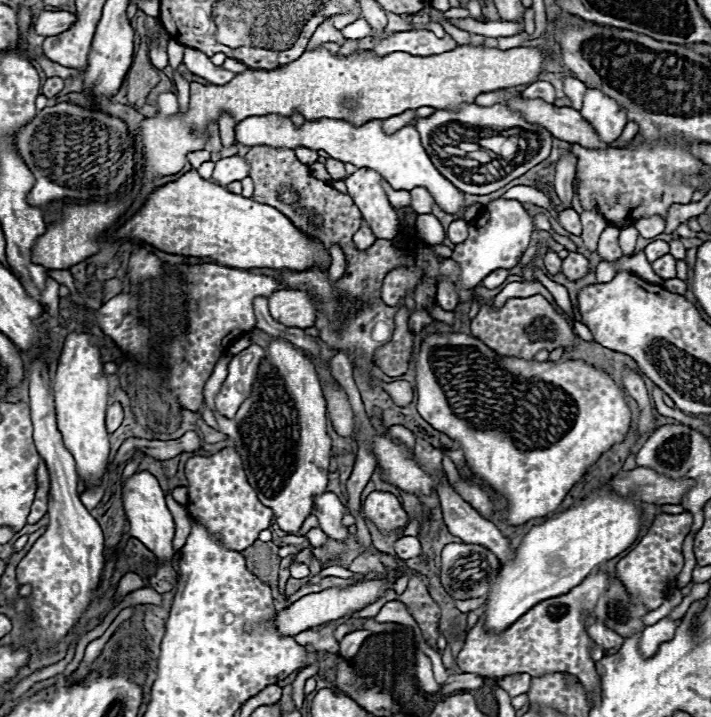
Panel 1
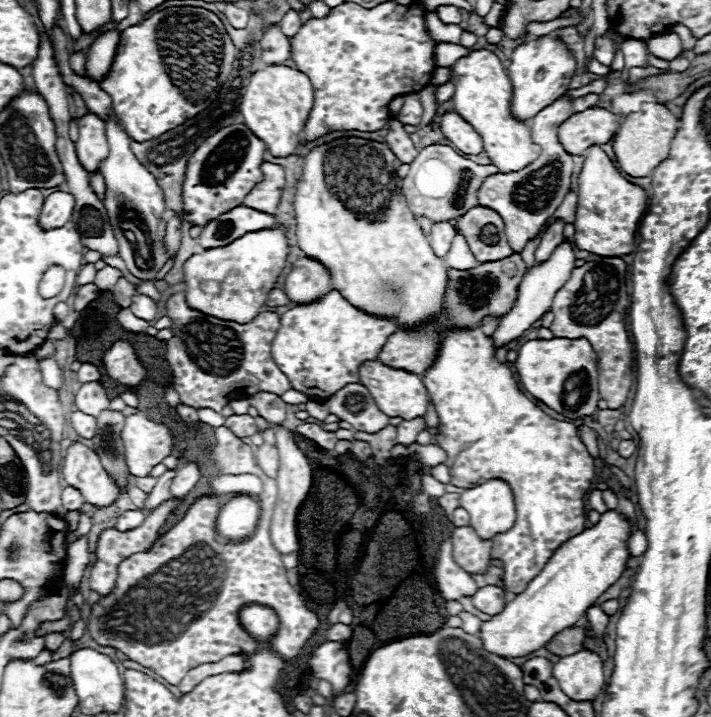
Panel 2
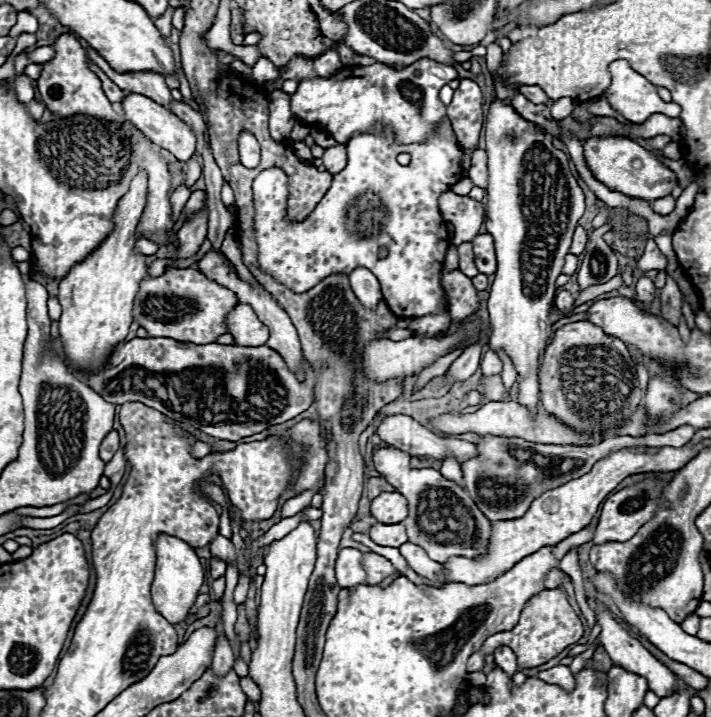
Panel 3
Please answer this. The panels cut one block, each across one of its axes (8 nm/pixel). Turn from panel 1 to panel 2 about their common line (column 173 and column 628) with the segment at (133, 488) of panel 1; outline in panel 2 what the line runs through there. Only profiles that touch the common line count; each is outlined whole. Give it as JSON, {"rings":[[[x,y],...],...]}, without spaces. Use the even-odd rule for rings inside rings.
{"rings":[[[618,510],[604,512],[598,524],[564,542],[548,560],[544,570],[526,586],[524,592],[506,602],[500,614],[482,622],[482,632],[478,632],[482,646],[502,658],[522,658],[542,648],[556,632],[576,624],[594,600],[598,600],[626,570],[630,558],[626,542],[630,536],[630,520],[626,520]]]}

